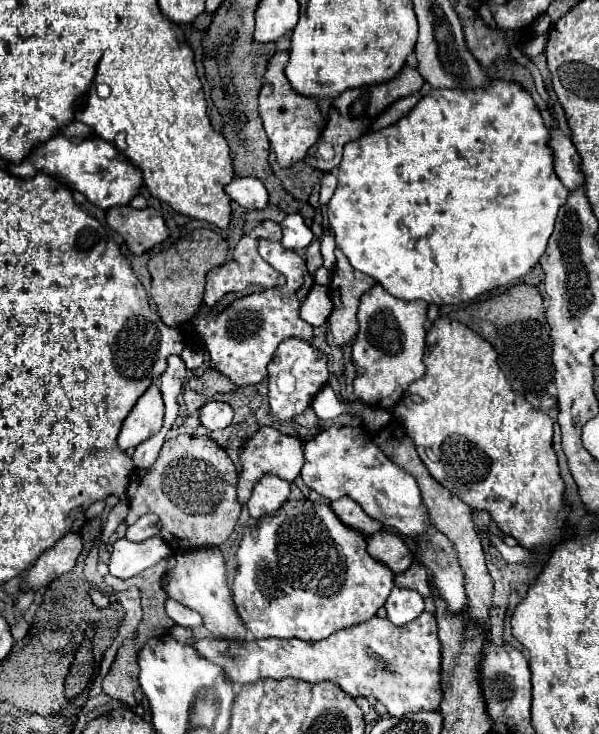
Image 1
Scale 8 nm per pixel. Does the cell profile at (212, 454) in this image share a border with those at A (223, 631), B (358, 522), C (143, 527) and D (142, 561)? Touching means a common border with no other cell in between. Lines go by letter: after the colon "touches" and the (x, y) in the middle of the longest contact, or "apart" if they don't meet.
A: touches (197, 548)
B: apart
C: touches (148, 513)
D: touches (166, 542)

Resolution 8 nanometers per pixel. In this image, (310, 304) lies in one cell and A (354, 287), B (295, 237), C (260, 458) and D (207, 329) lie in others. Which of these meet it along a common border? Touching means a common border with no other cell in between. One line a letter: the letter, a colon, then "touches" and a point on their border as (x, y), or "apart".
A: touches (331, 302)
B: apart
C: apart
D: touches (300, 305)

